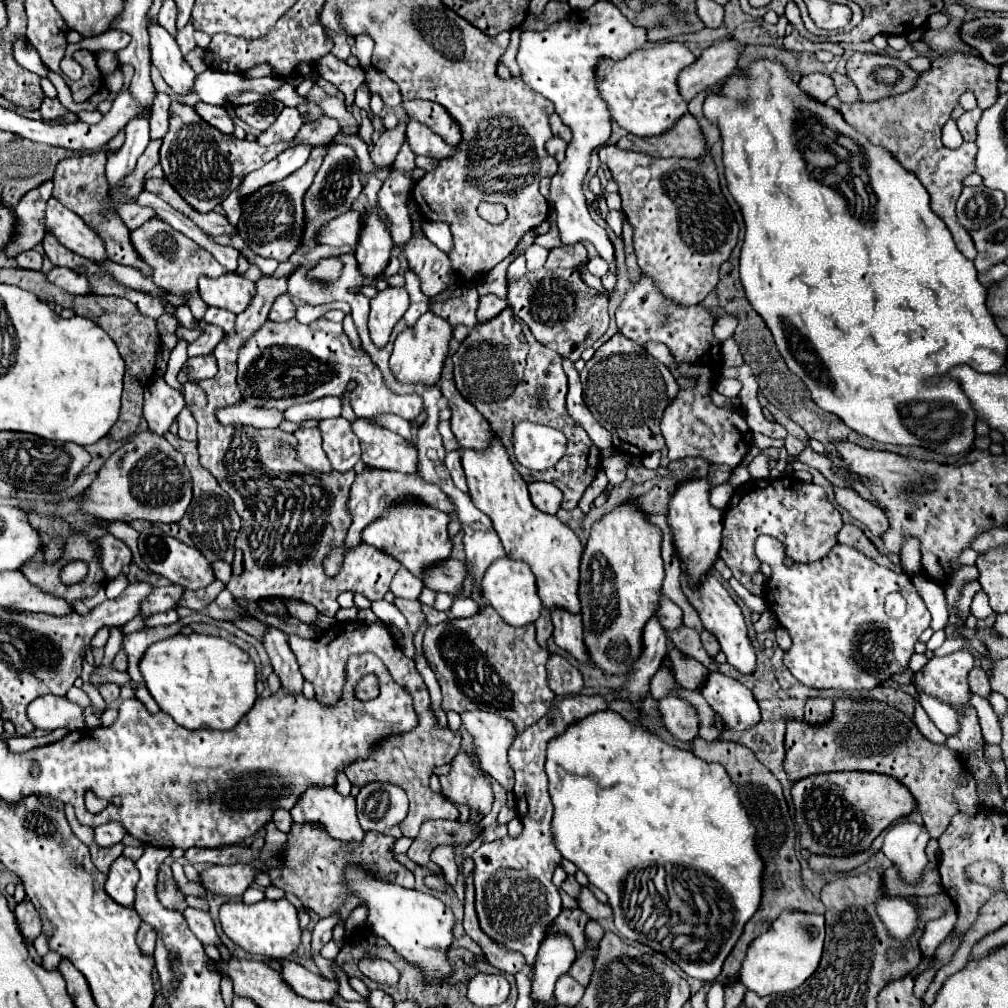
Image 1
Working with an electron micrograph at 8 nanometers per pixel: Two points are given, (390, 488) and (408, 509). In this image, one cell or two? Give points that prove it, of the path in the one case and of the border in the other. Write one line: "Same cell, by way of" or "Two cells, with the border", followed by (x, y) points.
Two cells, with the border (379, 518), (389, 503), (397, 499), (404, 499), (405, 497), (421, 500), (421, 503), (428, 504), (429, 507), (436, 510)

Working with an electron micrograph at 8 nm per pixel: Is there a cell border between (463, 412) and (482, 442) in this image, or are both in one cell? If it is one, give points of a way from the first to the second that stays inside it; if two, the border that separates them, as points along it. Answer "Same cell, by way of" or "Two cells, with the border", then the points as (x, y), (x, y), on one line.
Same cell, by way of (474, 425)

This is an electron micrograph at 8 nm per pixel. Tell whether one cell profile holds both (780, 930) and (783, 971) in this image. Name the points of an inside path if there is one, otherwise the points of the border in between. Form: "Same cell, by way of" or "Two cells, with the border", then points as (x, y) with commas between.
Same cell, by way of (785, 968)

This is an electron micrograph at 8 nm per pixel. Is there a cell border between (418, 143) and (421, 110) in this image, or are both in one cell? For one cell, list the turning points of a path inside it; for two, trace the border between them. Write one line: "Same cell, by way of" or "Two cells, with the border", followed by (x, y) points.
Two cells, with the border (407, 120), (417, 120), (420, 124), (430, 128), (432, 132), (441, 136), (445, 143), (452, 146), (458, 145)

